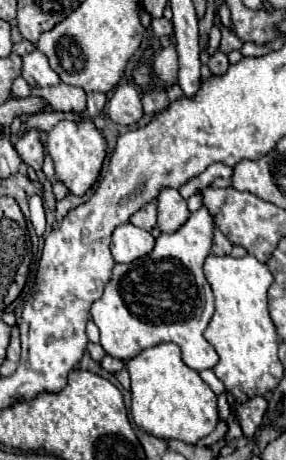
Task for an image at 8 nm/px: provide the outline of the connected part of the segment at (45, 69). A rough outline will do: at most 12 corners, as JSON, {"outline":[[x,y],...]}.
{"outline":[[41,51],[23,55],[23,79],[31,87],[55,87],[59,75]]}

